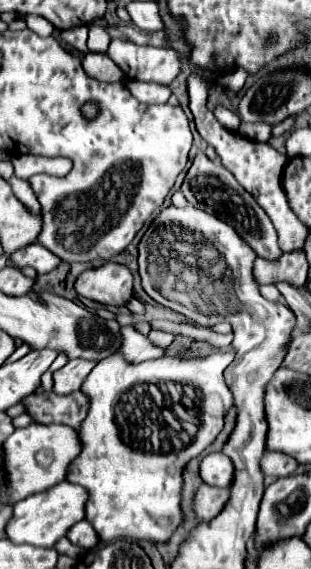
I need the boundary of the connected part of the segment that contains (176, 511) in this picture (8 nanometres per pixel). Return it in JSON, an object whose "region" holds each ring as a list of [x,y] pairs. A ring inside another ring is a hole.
{"region":[[[210,345],[209,351],[217,353],[195,359],[161,357],[143,363],[129,363],[123,355],[111,355],[99,361],[83,381],[81,391],[89,399],[89,413],[77,429],[81,453],[69,465],[67,481],[85,487],[89,493],[85,519],[93,525],[101,545],[119,537],[135,541],[149,539],[153,543],[167,541],[181,523],[181,467],[213,443],[217,431],[223,427],[223,415],[233,405],[223,371],[235,359],[231,353],[234,349],[229,346],[225,351],[218,351]],[[163,383],[175,383],[175,399]]]}

